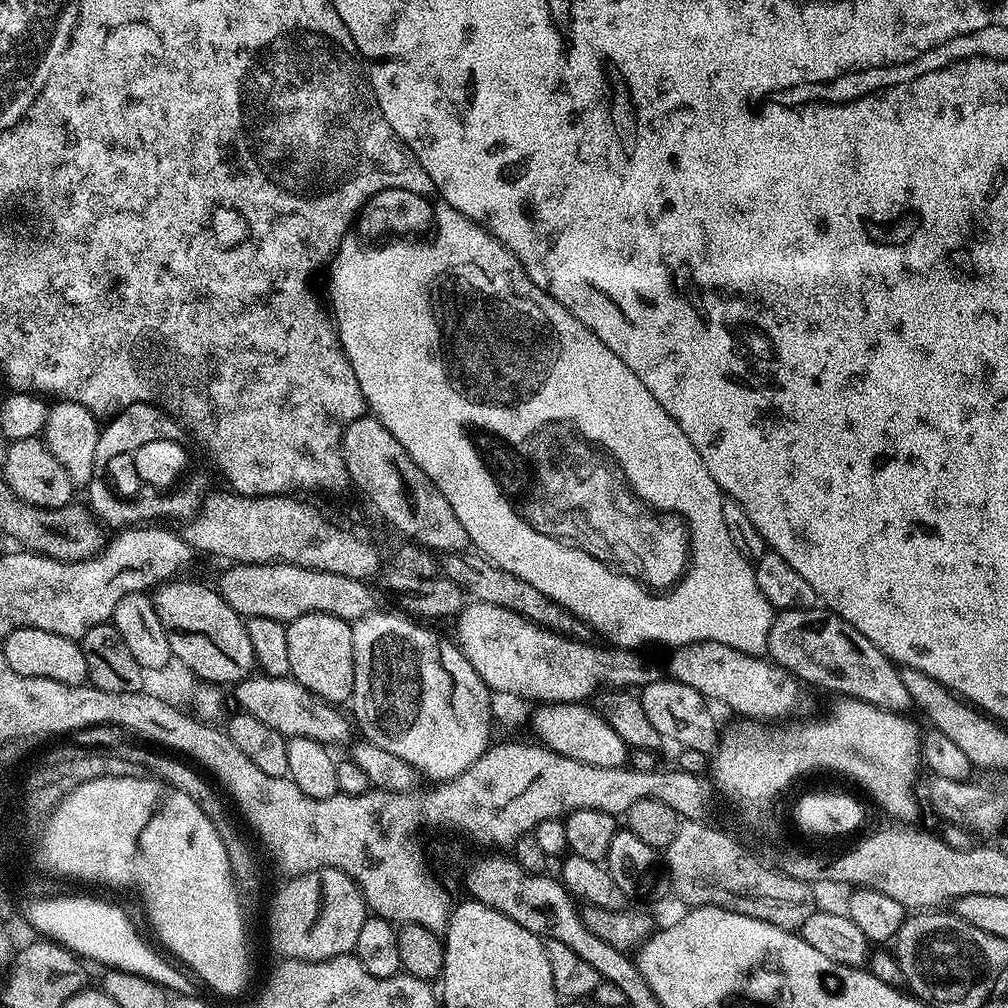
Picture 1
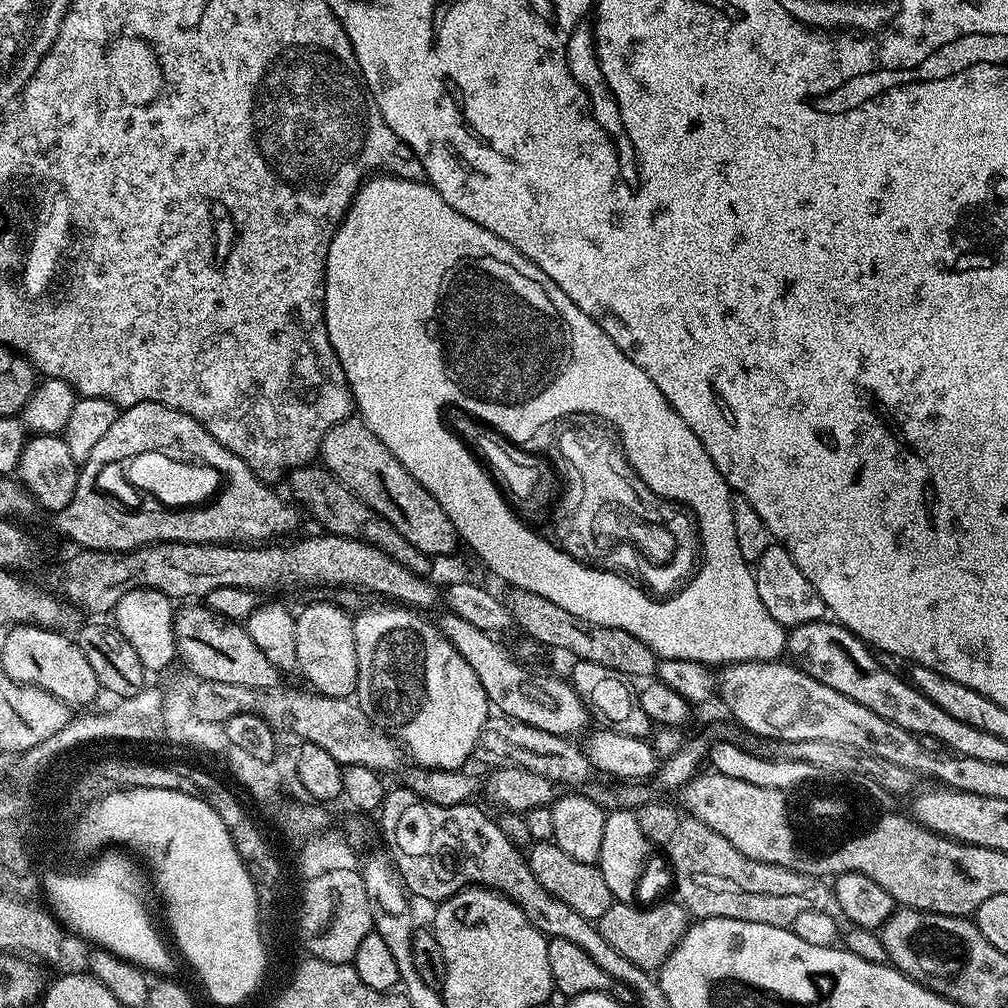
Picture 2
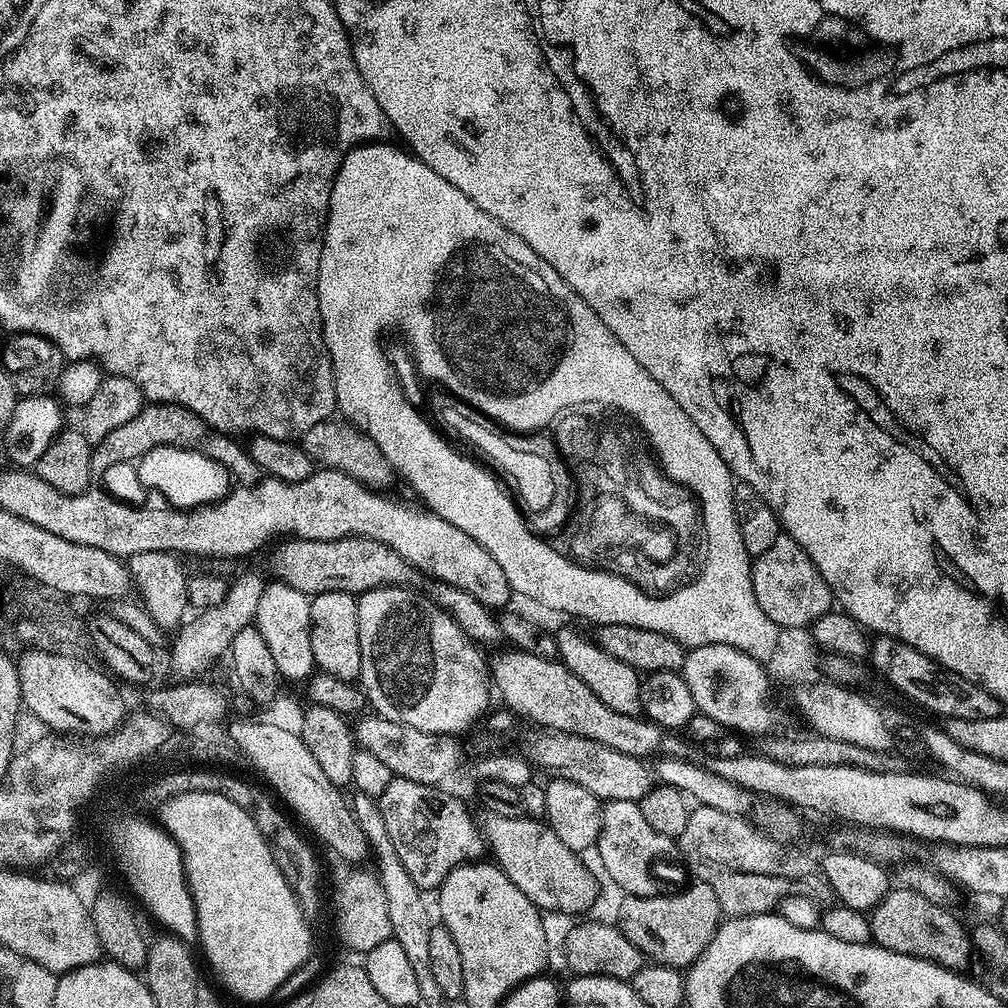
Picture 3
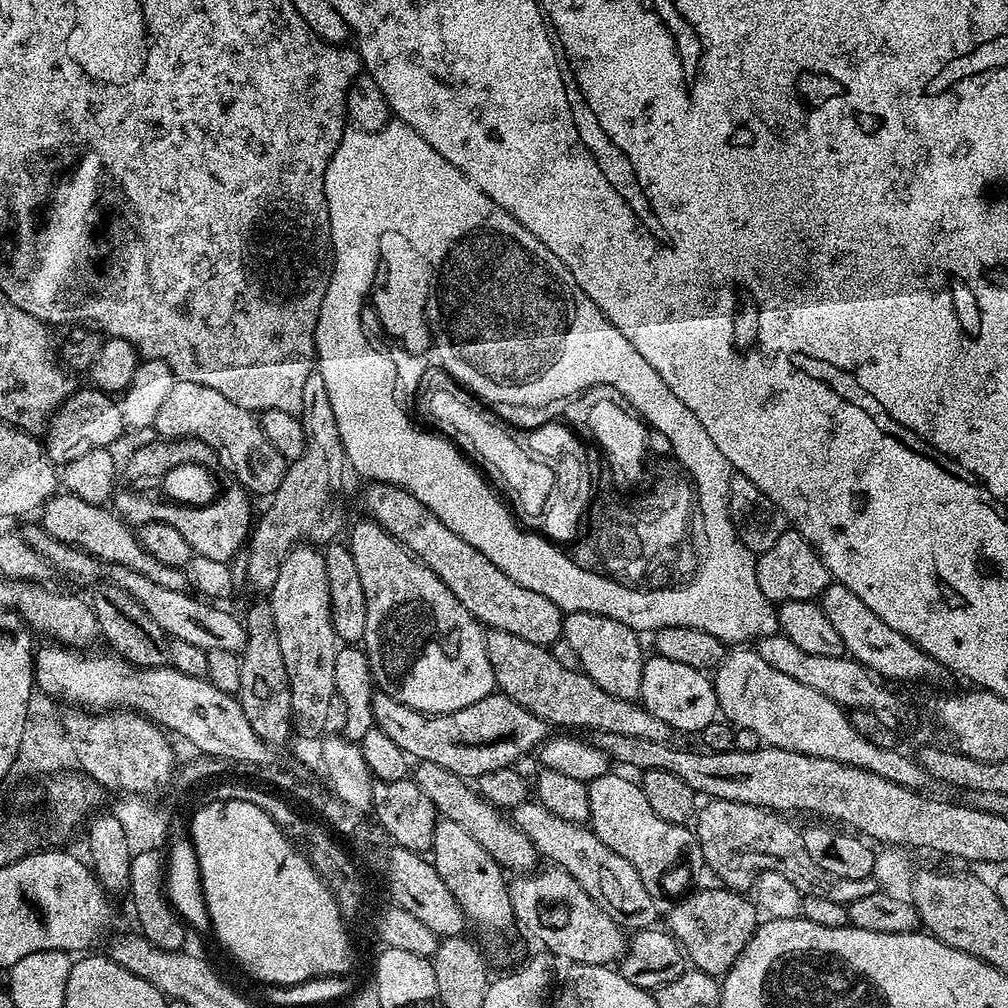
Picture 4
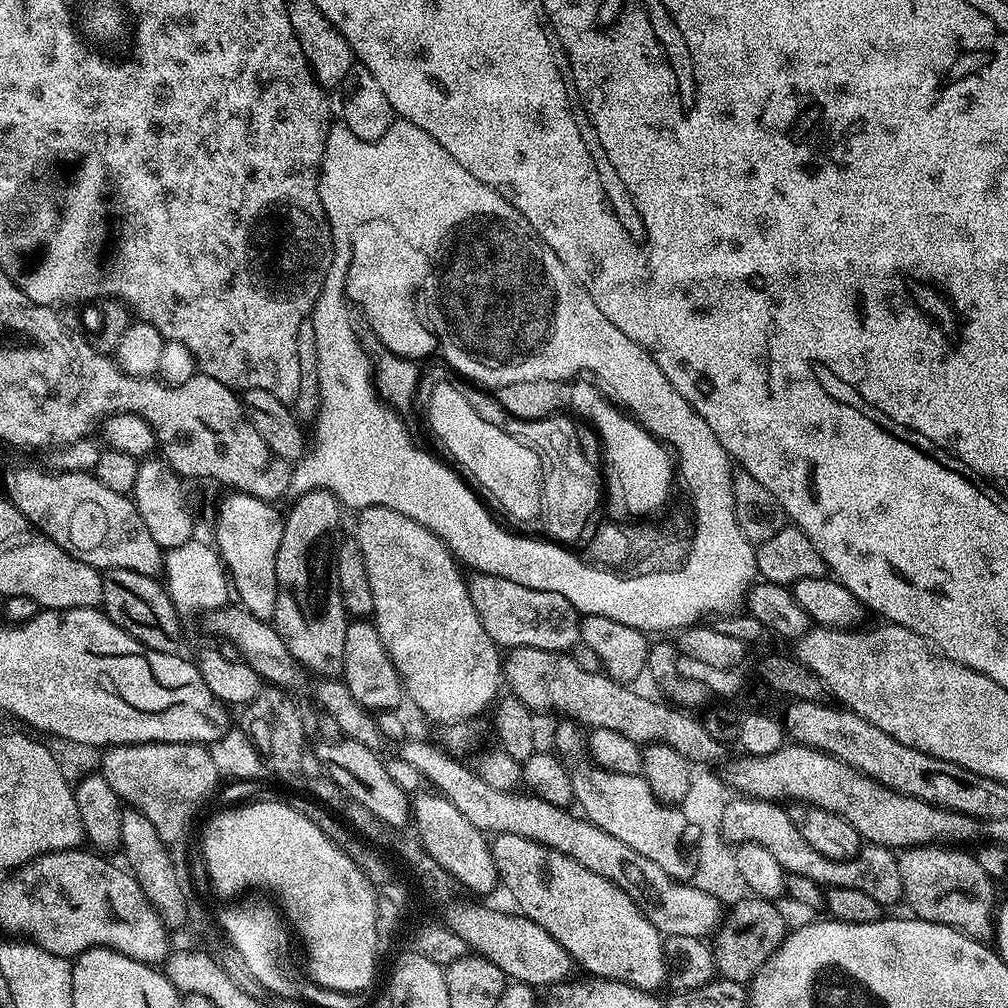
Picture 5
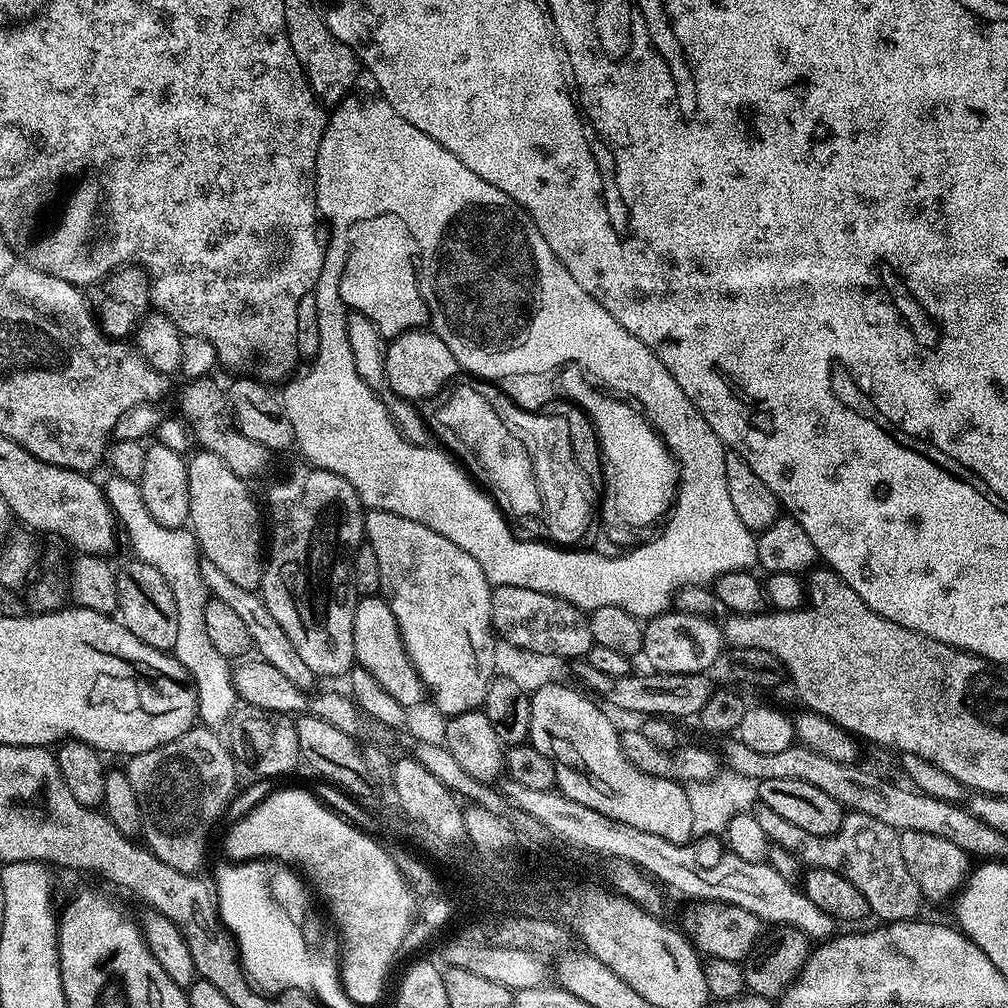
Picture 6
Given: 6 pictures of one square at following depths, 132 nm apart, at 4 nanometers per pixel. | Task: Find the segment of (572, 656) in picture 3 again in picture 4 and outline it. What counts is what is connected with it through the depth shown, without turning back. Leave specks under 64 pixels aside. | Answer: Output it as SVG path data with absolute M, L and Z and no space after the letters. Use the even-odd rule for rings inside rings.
M569 612L564 618L562 639L570 642L570 646L574 646L578 653L580 671L585 672L598 686L602 686L606 694L623 700L639 701L646 651L640 645L641 637L636 629L602 614Z

